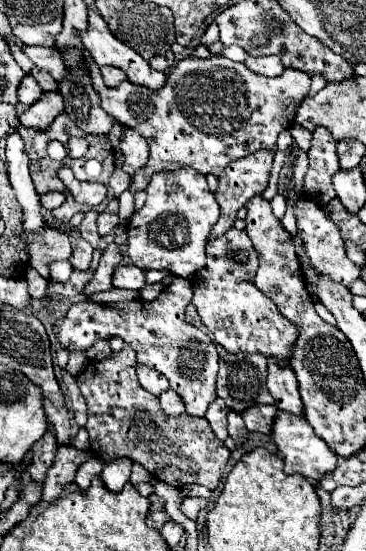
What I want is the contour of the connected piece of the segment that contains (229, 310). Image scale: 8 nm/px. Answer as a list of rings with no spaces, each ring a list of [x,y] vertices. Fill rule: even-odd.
[[[236,227],[228,229],[228,233],[224,233],[222,237],[210,239],[206,255],[206,265],[198,273],[194,273],[194,277],[190,277],[190,283],[194,291],[192,303],[198,309],[198,315],[204,325],[210,329],[212,339],[230,353],[264,353],[266,357],[288,361],[298,329],[294,329],[294,325],[278,311],[274,301],[270,301],[270,297],[266,297],[254,285],[259,259],[254,253],[248,233]],[[238,251],[248,255],[244,263],[232,259],[232,253]]]

